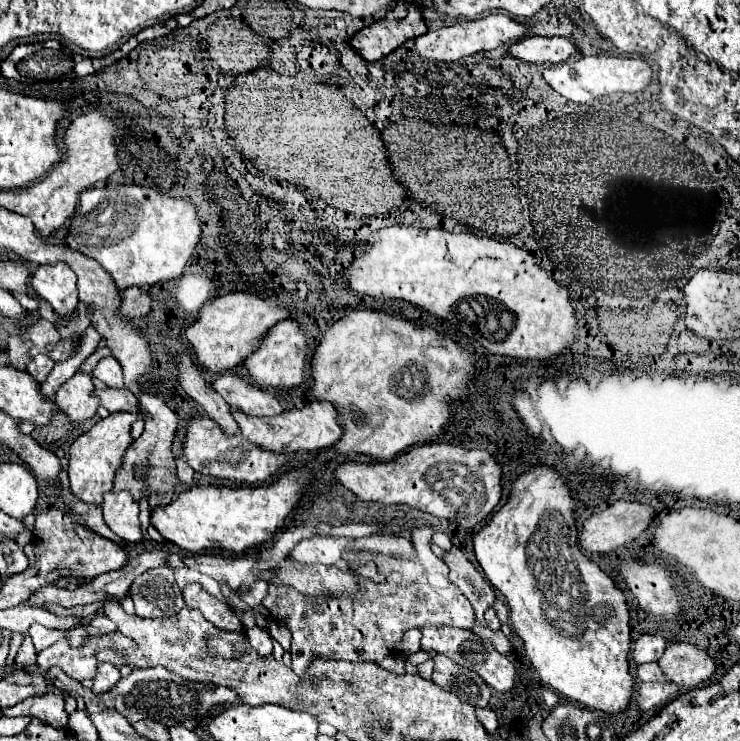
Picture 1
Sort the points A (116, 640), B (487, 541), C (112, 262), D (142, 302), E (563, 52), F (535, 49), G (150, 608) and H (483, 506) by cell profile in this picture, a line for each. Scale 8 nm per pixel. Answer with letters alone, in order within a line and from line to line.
A
B
C
D
E F
G
H

